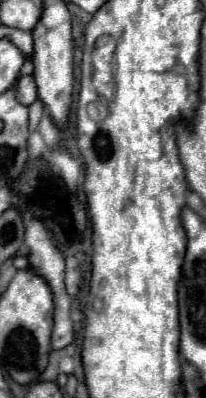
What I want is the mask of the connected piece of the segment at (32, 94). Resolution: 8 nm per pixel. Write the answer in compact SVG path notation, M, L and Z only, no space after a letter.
M23 75L17 83L17 101L21 105L31 105L37 99L37 85L31 75Z

